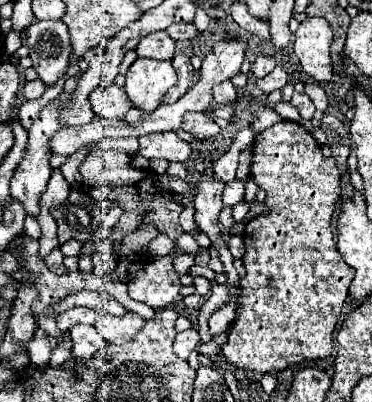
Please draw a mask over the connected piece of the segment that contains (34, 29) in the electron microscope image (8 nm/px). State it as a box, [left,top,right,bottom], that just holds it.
[28,20,72,86]

